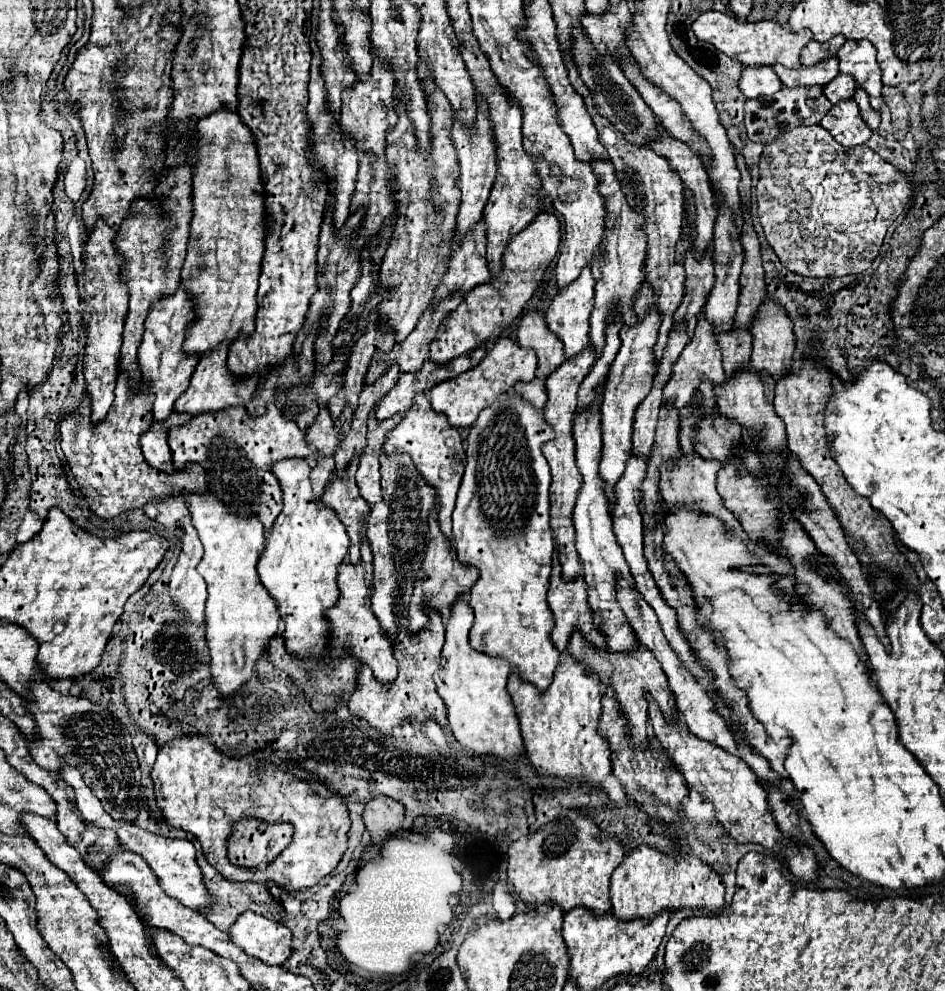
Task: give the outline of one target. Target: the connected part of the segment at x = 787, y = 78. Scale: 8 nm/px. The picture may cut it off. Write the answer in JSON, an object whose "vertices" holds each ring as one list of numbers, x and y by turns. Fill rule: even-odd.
{"vertices":[[830,57,818,63,818,67,800,67,800,69,786,69,786,67,774,67,780,81,790,87,812,87,812,85,826,85,830,83,838,73,838,59]]}

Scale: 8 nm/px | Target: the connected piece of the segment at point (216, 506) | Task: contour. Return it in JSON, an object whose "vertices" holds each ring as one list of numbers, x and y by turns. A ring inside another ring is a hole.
{"vertices":[[212,493,188,497,192,525,204,545,198,573,208,585,206,601,206,643,210,649,210,673,222,701,230,701,236,691,250,681,258,659,270,641,280,633,280,615,256,573,266,537,258,519,238,519]]}

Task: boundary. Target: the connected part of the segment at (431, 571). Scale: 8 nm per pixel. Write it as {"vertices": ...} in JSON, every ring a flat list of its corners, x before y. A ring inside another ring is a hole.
{"vertices":[[436,509,432,511,430,515,430,543,426,547,426,555,424,555,424,579,422,579,422,589,424,589,424,595,422,595,422,605,416,605,416,607,408,607,408,631,410,633,418,633,420,629,424,629,424,625,428,623,428,615,424,611,428,609,434,609,438,611,440,615,444,613,444,609,452,609,452,605,460,599,460,595,468,593,472,589,472,585,476,583,478,579,478,571,472,569,472,567,464,567,458,563,456,559,456,553,450,545,450,541,440,533,438,529,438,523,436,523]]}

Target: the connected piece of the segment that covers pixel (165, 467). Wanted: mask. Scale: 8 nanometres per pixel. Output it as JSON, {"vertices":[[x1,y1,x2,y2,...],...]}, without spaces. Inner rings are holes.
{"vertices":[[172,413,170,419,162,421,162,423,154,423,150,427,150,431,146,435,142,435,142,453,148,461,150,467,154,467,156,471,162,473,172,473,174,465,172,465,172,453,168,447,168,429,170,427,182,427,186,423,190,423,190,415,178,415]]}

